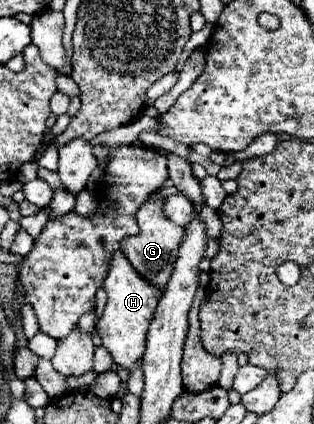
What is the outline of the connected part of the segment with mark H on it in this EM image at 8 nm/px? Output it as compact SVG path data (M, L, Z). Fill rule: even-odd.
M115 251L111 257L109 271L103 281L103 289L107 291L107 305L97 321L95 333L101 337L101 345L111 353L113 361L131 371L135 361L143 357L147 327L153 319L161 291L151 287L147 281L143 281L121 251Z

